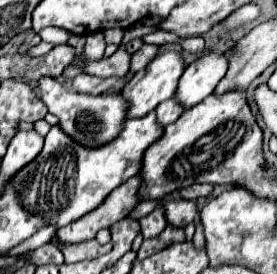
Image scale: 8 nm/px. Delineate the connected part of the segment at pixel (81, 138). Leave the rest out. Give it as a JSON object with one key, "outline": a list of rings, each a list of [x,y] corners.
{"outline":[[[53,76],[39,78],[39,90],[41,100],[47,104],[49,112],[53,112],[59,118],[59,126],[71,136],[77,138],[77,142],[85,146],[99,146],[101,142],[109,142],[121,130],[121,122],[125,122],[125,102],[121,102],[119,94],[111,96],[87,96],[77,94],[73,90],[65,90]]]}

